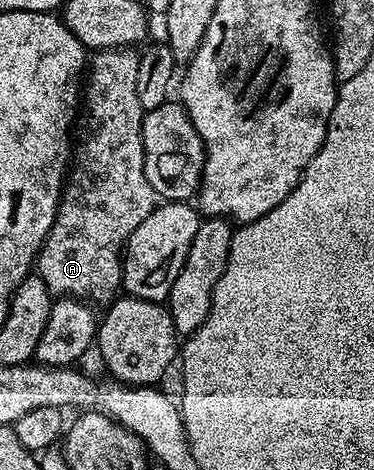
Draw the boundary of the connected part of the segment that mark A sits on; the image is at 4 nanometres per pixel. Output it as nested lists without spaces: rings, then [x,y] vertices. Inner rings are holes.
[[[112,47],[110,49],[99,49],[94,52],[89,63],[89,70],[85,75],[85,90],[81,95],[81,114],[77,119],[79,127],[79,139],[74,140],[73,154],[69,160],[69,170],[63,184],[63,194],[59,197],[59,208],[55,214],[51,228],[49,229],[43,247],[37,256],[37,274],[41,281],[45,281],[48,291],[55,297],[70,297],[90,301],[92,304],[103,303],[107,305],[116,298],[123,281],[123,264],[121,256],[127,239],[149,217],[149,213],[157,206],[157,196],[153,185],[149,185],[149,177],[145,177],[145,153],[143,152],[143,116],[145,114],[141,101],[137,101],[137,65],[139,64],[139,51],[130,47]]]

